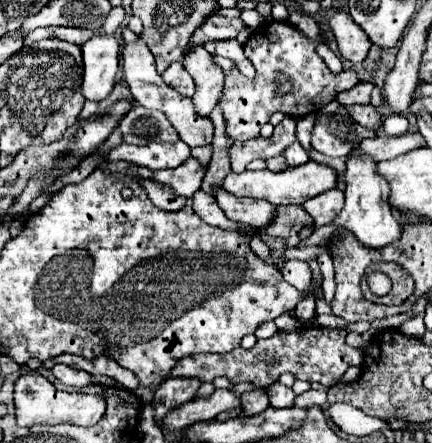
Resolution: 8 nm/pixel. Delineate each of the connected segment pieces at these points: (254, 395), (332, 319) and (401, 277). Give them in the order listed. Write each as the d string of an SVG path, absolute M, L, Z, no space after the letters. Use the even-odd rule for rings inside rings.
M251 390L251 392L245 392L243 394L243 414L247 416L253 416L253 414L261 414L263 410L267 410L269 406L269 400L267 400L267 394L265 390Z
M320 314L317 316L317 324L321 327L343 328L345 320L334 314Z
M373 264L371 268L385 272L393 280L391 292L387 296L377 296L377 304L397 306L411 296L413 288L415 288L415 282L411 280L411 274L405 268L399 268L397 264Z

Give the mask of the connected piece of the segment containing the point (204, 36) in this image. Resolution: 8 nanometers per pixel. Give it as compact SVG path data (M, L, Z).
M213 12L195 30L195 34L191 36L187 48L205 46L207 42L213 42L213 40L231 40L231 38L235 38L239 34L239 30L243 26L245 24L243 24L241 18L225 18L225 16L219 16L219 14Z

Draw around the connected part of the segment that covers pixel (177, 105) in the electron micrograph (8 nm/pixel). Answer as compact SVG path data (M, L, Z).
M137 40L137 42L125 42L123 44L123 52L121 52L121 60L123 60L123 78L127 80L127 84L131 88L131 94L133 94L133 98L135 98L137 104L141 104L145 108L157 108L157 110L165 112L167 118L169 118L169 122L173 124L173 128L179 132L181 140L185 144L189 144L191 148L213 142L213 124L211 124L211 120L205 118L205 116L199 116L193 110L191 98L181 96L177 90L173 90L171 86L167 86L163 82L163 78L155 70L153 54L149 52L149 48L141 40Z

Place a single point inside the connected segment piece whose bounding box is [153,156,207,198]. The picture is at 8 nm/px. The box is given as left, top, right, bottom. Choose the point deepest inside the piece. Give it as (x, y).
(186, 179)

